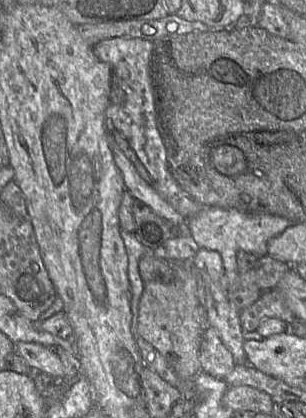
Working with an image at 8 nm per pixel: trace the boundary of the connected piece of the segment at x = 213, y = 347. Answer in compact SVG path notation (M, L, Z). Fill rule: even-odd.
M210 325L202 334L198 359L201 371L215 379L223 379L236 366L232 354L224 346L216 330Z

